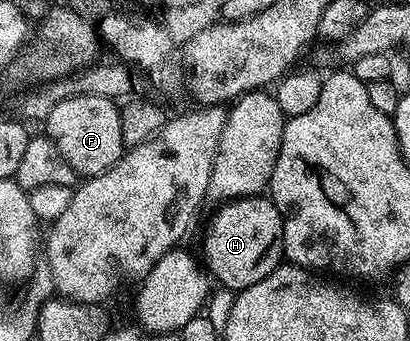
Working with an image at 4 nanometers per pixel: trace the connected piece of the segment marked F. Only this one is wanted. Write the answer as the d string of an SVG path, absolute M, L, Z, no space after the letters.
M97 95L73 96L71 99L61 100L49 112L45 121L45 134L55 145L65 164L75 170L76 175L84 179L94 178L96 174L103 174L113 168L113 164L117 164L125 153L119 111L120 107L114 98Z

